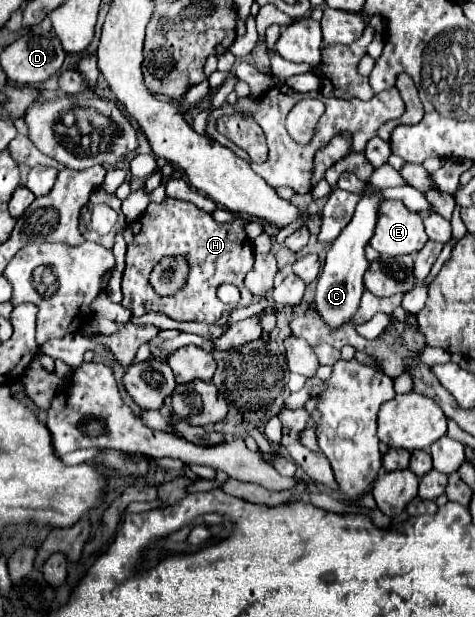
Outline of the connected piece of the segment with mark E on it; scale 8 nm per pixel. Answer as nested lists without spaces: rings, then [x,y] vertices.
[[[382,201],[378,207],[376,231],[370,245],[382,255],[416,253],[428,241],[422,217],[410,213],[402,201]]]

